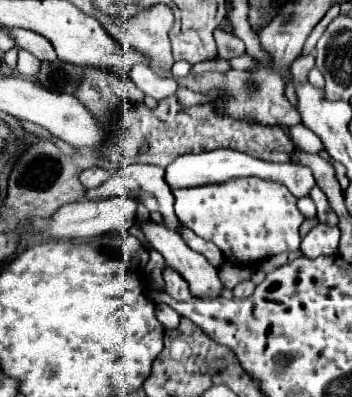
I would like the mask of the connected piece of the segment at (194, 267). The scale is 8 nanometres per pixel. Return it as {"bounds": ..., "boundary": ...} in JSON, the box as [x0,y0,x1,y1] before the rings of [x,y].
{"bounds":[142,222,222,300],"boundary":[[[148,222],[142,226],[150,246],[158,250],[166,264],[180,272],[180,276],[190,284],[190,292],[202,300],[216,300],[222,294],[222,282],[218,278],[218,268],[212,266],[202,254],[190,250],[182,236],[162,228],[162,224]]]}

